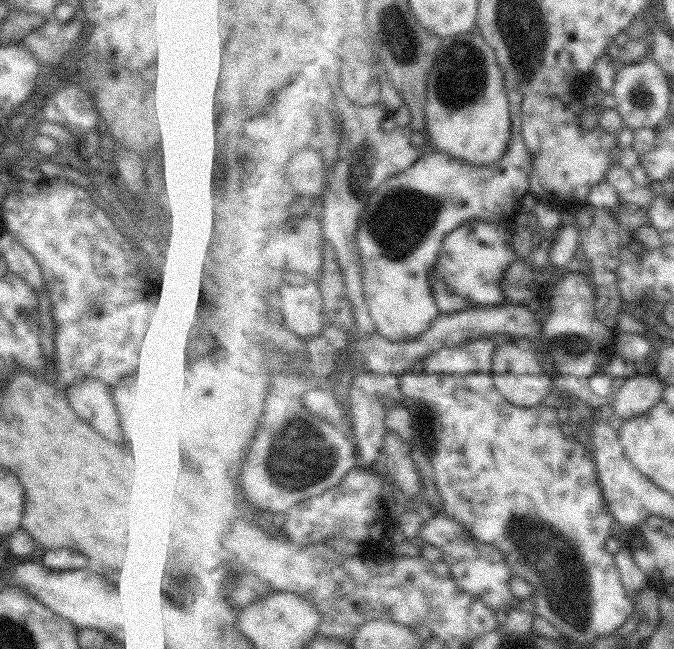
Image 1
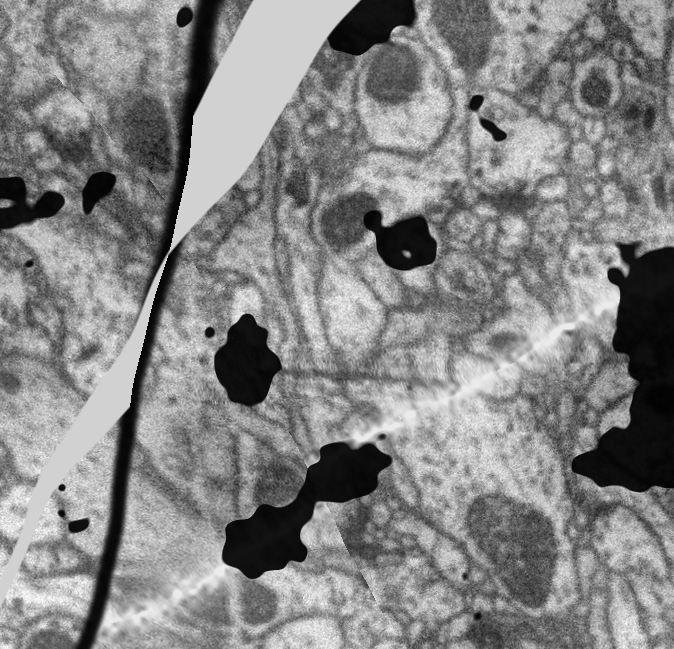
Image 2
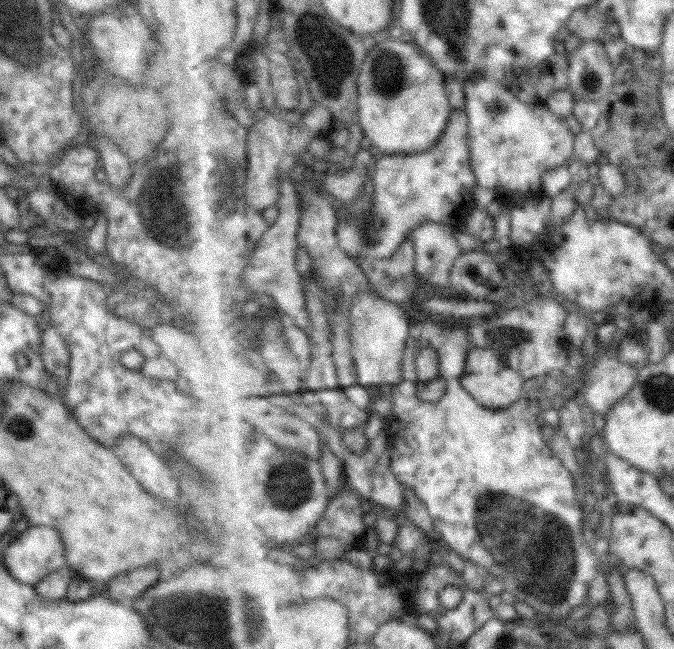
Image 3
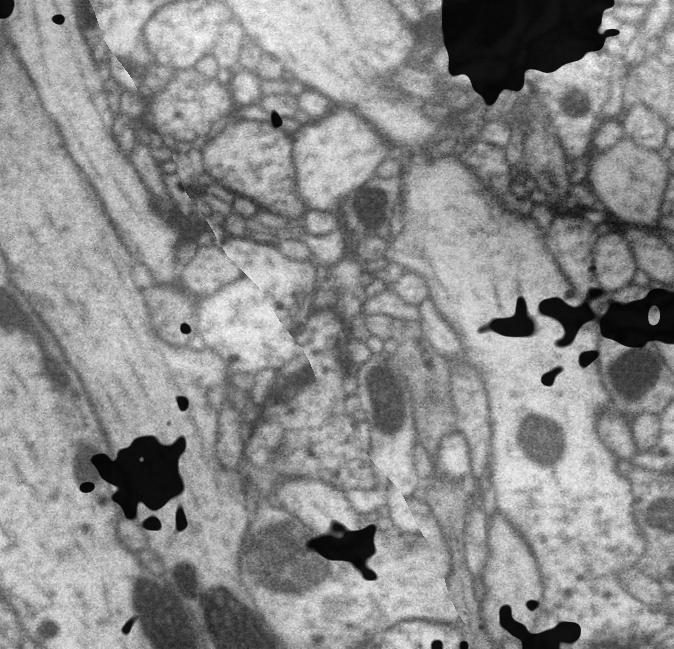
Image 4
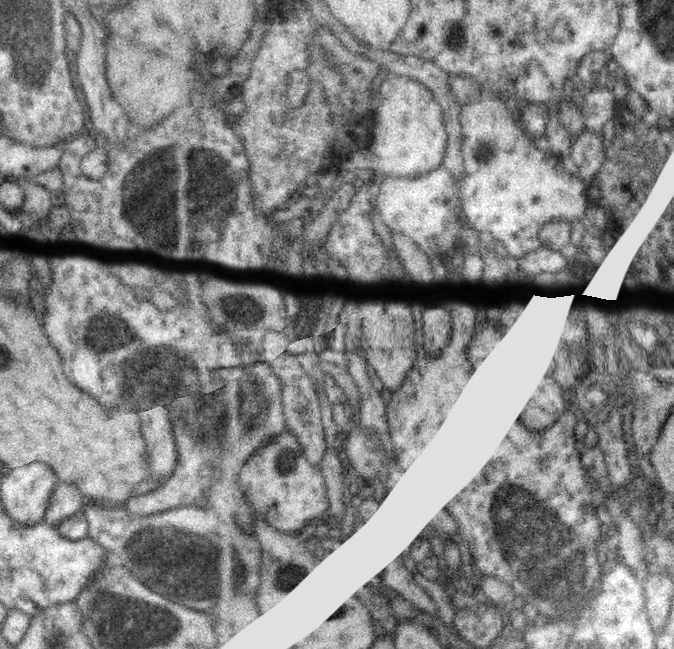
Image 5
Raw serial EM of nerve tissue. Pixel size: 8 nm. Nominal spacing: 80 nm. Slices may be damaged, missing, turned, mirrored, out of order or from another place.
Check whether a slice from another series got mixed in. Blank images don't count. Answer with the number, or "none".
4

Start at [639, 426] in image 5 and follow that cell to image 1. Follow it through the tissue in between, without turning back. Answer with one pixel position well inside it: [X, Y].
[642, 394]

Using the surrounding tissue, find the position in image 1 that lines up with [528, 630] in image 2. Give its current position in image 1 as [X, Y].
[567, 646]

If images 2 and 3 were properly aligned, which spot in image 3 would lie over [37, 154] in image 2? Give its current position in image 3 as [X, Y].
[46, 208]

